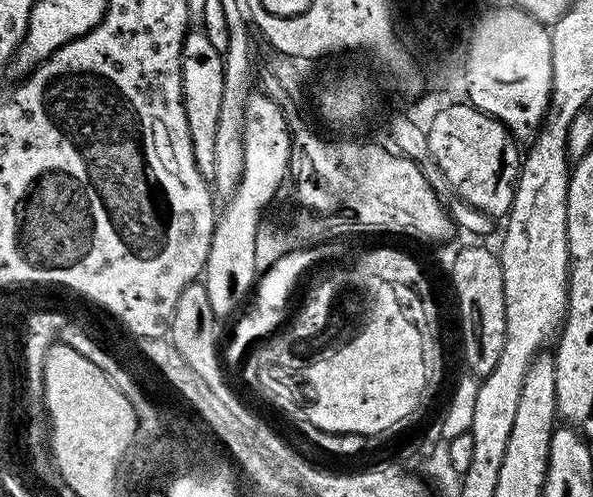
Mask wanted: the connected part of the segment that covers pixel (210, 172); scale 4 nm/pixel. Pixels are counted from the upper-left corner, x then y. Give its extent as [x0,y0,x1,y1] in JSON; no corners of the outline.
[181,28,224,181]

